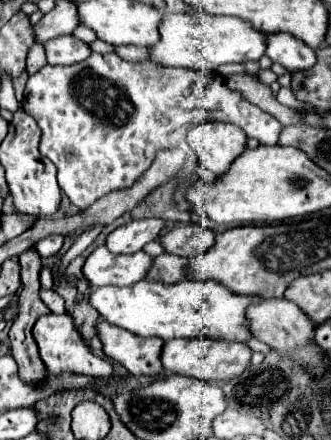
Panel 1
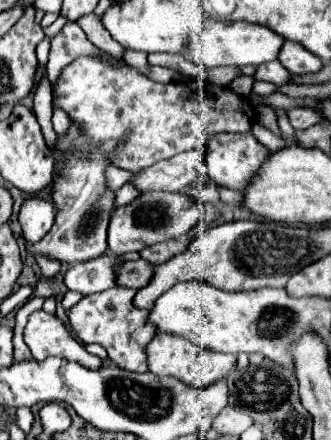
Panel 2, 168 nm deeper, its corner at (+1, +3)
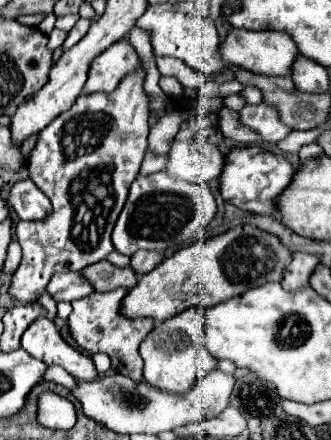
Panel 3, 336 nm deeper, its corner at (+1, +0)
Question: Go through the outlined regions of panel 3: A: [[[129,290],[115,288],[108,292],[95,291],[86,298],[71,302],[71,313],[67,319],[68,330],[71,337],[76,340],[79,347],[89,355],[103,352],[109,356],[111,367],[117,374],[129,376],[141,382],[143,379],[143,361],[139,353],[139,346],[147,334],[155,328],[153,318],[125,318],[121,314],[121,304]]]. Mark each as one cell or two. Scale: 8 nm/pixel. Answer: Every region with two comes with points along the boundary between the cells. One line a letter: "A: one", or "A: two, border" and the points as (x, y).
A: one

